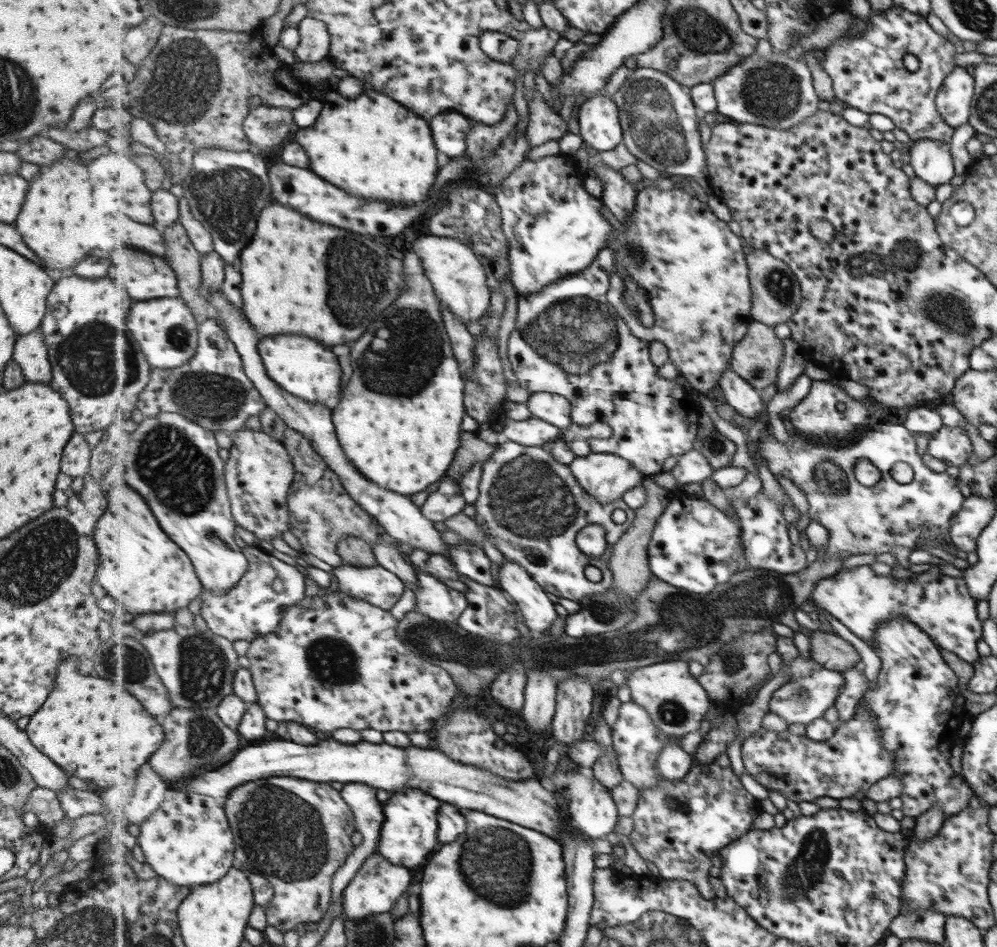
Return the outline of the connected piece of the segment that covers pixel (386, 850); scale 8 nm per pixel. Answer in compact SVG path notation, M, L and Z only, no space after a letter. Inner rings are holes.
M403 789L390 795L389 800L382 804L386 818L381 827L381 841L377 851L393 864L419 872L419 866L429 858L433 850L437 850L435 846L439 846L437 818L443 804L422 789Z

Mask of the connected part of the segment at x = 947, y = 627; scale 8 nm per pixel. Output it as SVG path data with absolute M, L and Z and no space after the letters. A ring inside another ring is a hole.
M931 565L927 571L915 573L910 578L875 575L869 566L840 569L816 582L810 600L845 625L869 648L872 648L875 632L881 624L887 619L903 617L932 637L939 648L956 654L963 662L971 664L980 657L975 650L975 642L981 638L981 622L975 616L975 602L971 600L962 577L949 577L937 566Z

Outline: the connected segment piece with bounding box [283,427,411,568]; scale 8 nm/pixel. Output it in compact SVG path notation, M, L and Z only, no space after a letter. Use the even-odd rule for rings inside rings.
M291 427L285 429L283 443L293 456L297 473L289 496L290 528L299 538L302 551L314 555L333 568L345 565L338 554L338 544L348 536L362 538L372 546L384 542L387 546L399 549L406 556L410 553L409 545L401 544L375 517L363 510L358 501L347 492L338 473L327 464L301 431Z

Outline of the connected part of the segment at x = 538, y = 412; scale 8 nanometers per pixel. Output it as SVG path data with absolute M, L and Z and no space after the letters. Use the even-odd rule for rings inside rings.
M550 392L533 393L527 406L532 417L545 420L561 430L574 426L572 418L574 408L566 396Z

